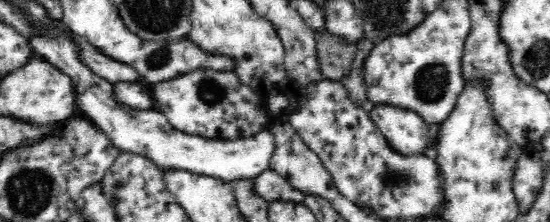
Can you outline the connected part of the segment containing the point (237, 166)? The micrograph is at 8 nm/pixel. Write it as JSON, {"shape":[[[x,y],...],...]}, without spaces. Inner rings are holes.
{"shape":[[[34,38],[29,44],[44,60],[58,67],[74,81],[78,108],[86,116],[90,116],[92,124],[98,126],[121,151],[142,155],[163,171],[187,170],[231,182],[254,178],[270,166],[270,158],[274,154],[274,135],[270,131],[263,129],[253,137],[237,139],[211,139],[184,134],[174,130],[165,116],[153,108],[138,111],[121,103],[114,94],[113,86],[90,71],[78,59],[77,45],[71,40]]]}

